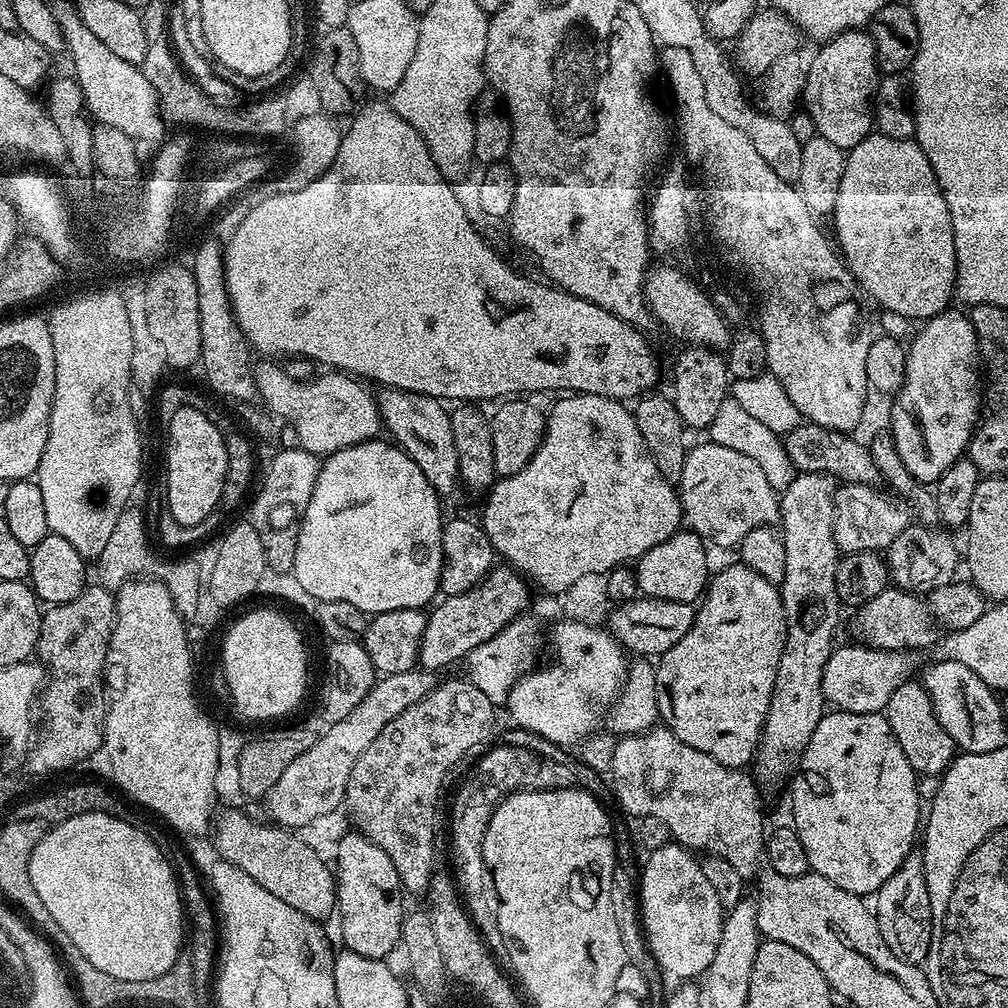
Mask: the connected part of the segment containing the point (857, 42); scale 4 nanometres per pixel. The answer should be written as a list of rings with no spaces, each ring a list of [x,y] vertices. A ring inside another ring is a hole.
[[[849,30],[838,34],[833,40],[821,43],[819,48],[820,53],[813,60],[807,61],[808,81],[804,84],[802,108],[814,120],[816,135],[847,150],[858,146],[858,142],[862,142],[874,132],[874,97],[878,83],[876,47],[867,31]]]

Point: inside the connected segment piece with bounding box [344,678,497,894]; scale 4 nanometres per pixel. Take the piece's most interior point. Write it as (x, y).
(394, 789)

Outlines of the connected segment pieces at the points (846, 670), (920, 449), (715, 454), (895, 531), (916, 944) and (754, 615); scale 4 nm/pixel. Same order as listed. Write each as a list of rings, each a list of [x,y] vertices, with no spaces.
[[[860,642],[851,643],[845,648],[833,647],[830,658],[824,663],[822,674],[824,699],[833,709],[842,712],[883,713],[890,702],[890,694],[894,694],[898,686],[902,686],[917,675],[921,667],[921,653],[916,650],[888,652],[885,648],[870,648]]]
[[[945,310],[932,316],[919,325],[918,331],[911,337],[912,345],[907,345],[906,374],[904,384],[895,393],[892,404],[892,432],[890,439],[897,448],[902,465],[916,481],[924,486],[935,485],[956,460],[968,451],[972,433],[978,427],[982,416],[982,365],[980,347],[974,334],[974,326],[967,315]]]
[[[704,442],[693,447],[684,459],[678,491],[687,527],[720,548],[735,549],[750,530],[775,525],[781,519],[780,496],[765,472],[753,458],[727,446]]]
[[[844,484],[836,490],[834,538],[841,553],[883,553],[906,530],[910,523],[910,508],[903,499],[883,496],[871,484]]]
[[[913,850],[908,857],[894,870],[886,882],[874,894],[874,911],[878,930],[882,930],[882,942],[890,946],[890,950],[902,962],[923,965],[928,958],[932,941],[932,911],[930,910],[930,894],[926,890],[926,870],[924,858],[919,851]]]
[[[733,562],[717,576],[715,573],[696,608],[694,626],[690,626],[686,638],[670,646],[655,665],[659,687],[668,691],[668,700],[672,703],[672,732],[682,738],[686,746],[710,754],[710,758],[722,762],[722,766],[747,769],[753,763],[756,745],[760,742],[760,730],[774,694],[774,678],[785,642],[784,603],[777,585],[766,582],[762,574],[754,574],[754,570],[739,562]]]

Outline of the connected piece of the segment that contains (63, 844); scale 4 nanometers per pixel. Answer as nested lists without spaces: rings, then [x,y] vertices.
[[[105,812],[78,814],[72,818],[66,818],[60,824],[51,825],[38,842],[38,846],[34,846],[34,850],[30,854],[30,882],[34,882],[34,890],[38,894],[38,898],[42,898],[42,906],[46,906],[50,918],[54,918],[54,922],[58,922],[58,926],[62,926],[66,938],[70,938],[70,942],[74,942],[74,946],[78,946],[78,950],[82,950],[86,962],[104,968],[106,974],[133,976],[133,978],[153,975],[158,970],[170,969],[173,964],[174,951],[178,950],[176,902],[181,898],[180,886],[172,868],[172,861],[159,849],[155,839],[148,835],[149,833],[145,829]]]

